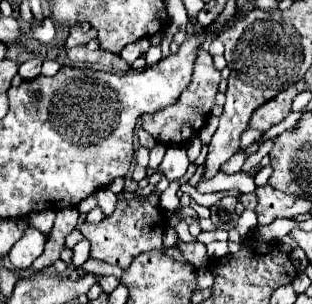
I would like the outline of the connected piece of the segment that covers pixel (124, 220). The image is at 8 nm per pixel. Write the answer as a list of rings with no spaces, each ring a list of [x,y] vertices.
[[[119,201],[111,217],[99,223],[83,223],[81,233],[91,243],[91,259],[127,269],[143,251],[163,247],[163,211],[147,201]]]

